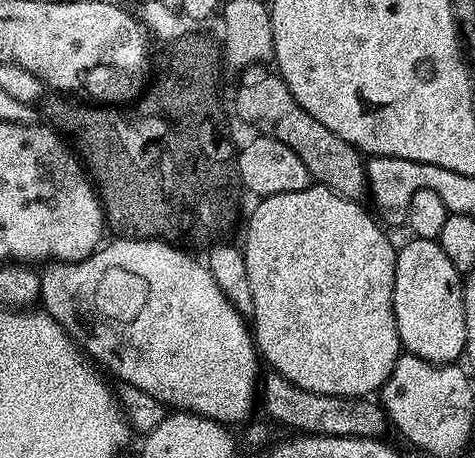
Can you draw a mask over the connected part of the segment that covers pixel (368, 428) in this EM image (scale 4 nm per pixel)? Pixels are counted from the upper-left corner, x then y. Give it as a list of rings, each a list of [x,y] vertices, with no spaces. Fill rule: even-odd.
[[[269,372],[259,386],[259,402],[281,426],[290,426],[301,434],[330,434],[336,438],[380,439],[391,423],[380,401],[364,398],[340,398],[323,396],[319,392],[307,392],[299,384],[291,384],[282,374]]]

